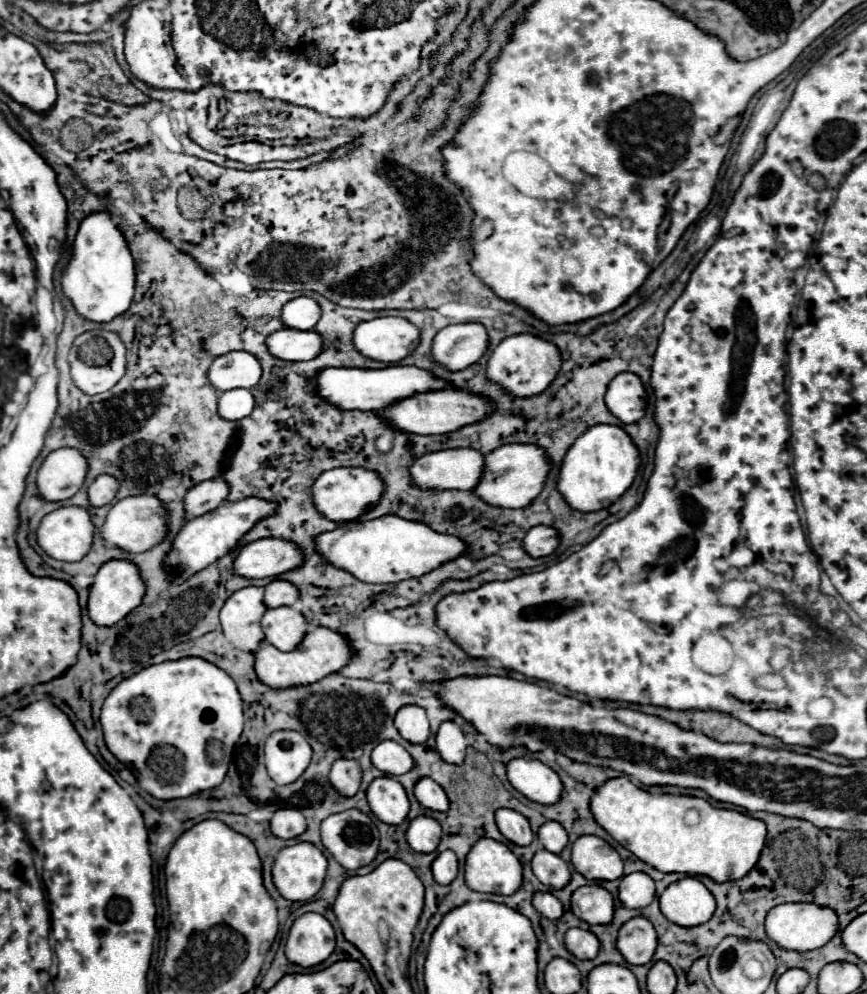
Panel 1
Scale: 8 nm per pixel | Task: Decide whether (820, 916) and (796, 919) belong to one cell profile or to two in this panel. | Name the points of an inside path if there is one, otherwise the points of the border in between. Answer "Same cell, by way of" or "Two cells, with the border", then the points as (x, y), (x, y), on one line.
Same cell, by way of (808, 923)

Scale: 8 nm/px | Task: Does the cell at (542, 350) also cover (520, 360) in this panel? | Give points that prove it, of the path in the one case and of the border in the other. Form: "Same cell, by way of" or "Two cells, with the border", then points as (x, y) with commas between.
Same cell, by way of (529, 350)

